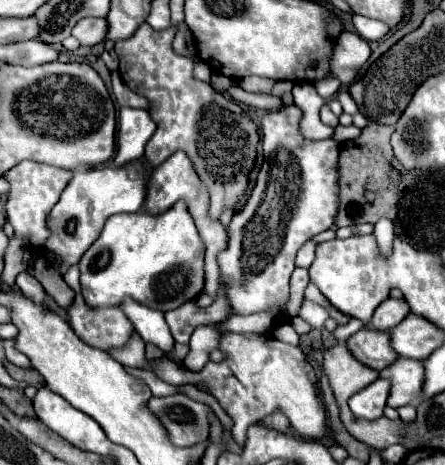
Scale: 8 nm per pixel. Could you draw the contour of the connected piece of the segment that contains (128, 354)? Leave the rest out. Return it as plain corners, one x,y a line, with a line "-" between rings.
134,331
134,337
130,337
130,345
126,345
126,349
112,349
110,355
118,363
128,367
143,369
149,364
144,355
144,341
136,331

